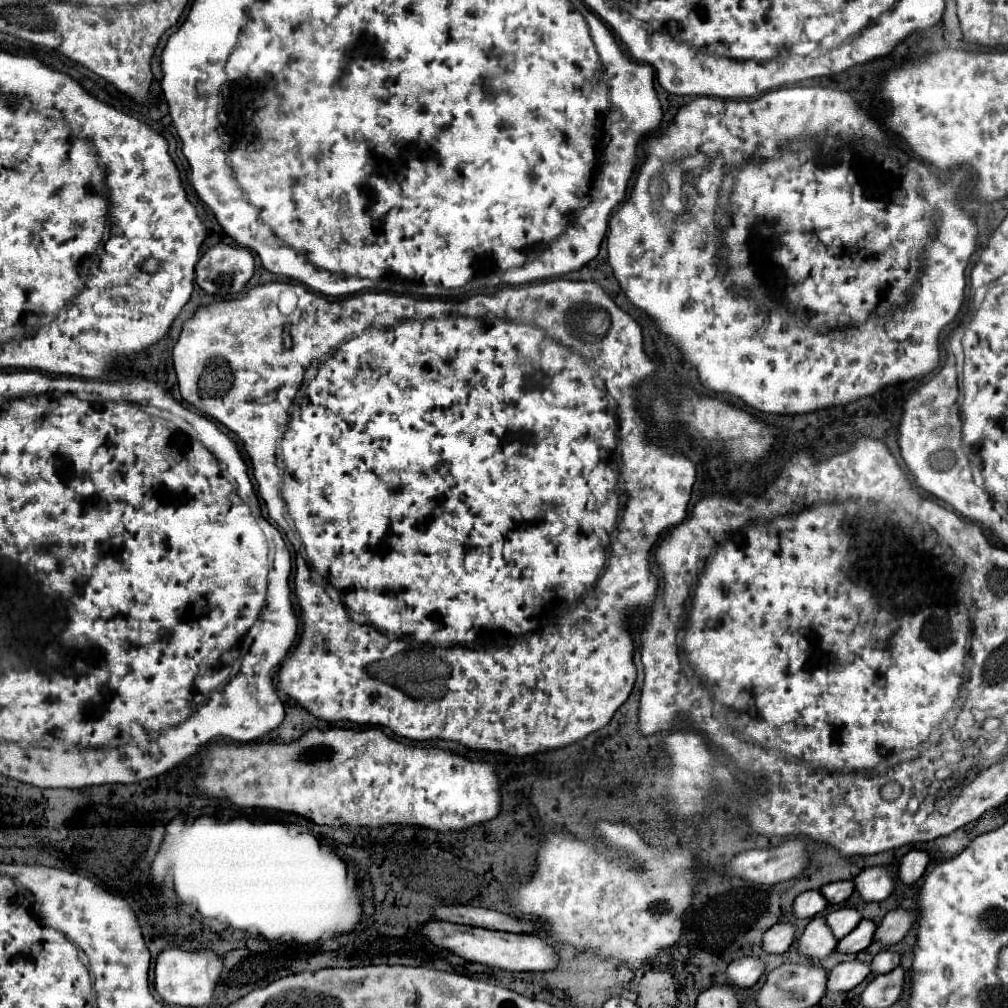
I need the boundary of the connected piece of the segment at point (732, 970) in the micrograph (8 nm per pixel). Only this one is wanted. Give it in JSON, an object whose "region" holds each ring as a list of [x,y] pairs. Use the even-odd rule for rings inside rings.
{"region":[[[752,955],[740,957],[728,965],[728,971],[726,971],[728,983],[738,987],[752,987],[762,977],[764,967],[766,965],[760,957],[752,957]]]}

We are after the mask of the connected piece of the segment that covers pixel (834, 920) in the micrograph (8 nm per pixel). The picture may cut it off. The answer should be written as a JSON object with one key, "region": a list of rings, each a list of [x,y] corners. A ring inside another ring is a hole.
{"region":[[[838,907],[826,915],[826,923],[830,923],[830,929],[834,929],[834,935],[838,939],[848,935],[860,921],[862,921],[862,915],[854,907]]]}

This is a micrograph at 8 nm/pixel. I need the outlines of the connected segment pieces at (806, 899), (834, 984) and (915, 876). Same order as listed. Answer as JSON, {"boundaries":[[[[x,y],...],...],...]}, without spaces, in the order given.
{"boundaries":[[[[818,889],[806,891],[794,899],[794,915],[800,919],[812,919],[818,913],[822,913],[826,907],[828,907],[828,901]]],[[[846,961],[836,965],[828,975],[828,991],[850,991],[870,975],[870,963]]],[[[910,851],[910,853],[906,853],[902,857],[902,861],[900,861],[900,867],[898,867],[900,881],[904,885],[916,883],[922,877],[922,873],[926,871],[928,863],[930,863],[930,857],[928,857],[926,851]]]]}

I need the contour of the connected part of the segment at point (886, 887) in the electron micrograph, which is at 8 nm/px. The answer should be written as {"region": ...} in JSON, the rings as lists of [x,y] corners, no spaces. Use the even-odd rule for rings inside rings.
{"region":[[[866,867],[858,877],[854,877],[854,887],[864,901],[884,901],[894,893],[894,873],[884,867]]]}

